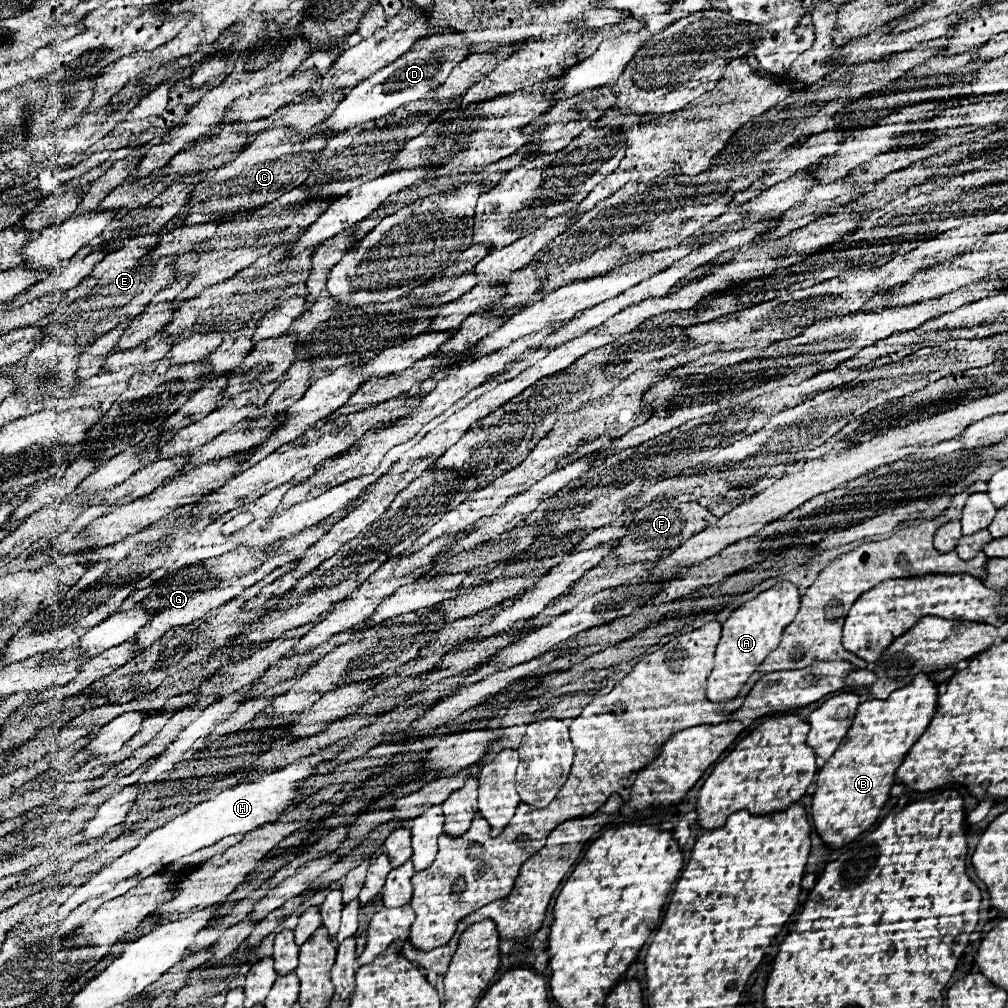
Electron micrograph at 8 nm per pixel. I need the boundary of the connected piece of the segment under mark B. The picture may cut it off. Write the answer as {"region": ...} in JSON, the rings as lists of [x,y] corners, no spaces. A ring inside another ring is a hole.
{"region":[[[921,672],[907,686],[893,690],[887,700],[871,698],[859,704],[845,740],[817,772],[811,816],[827,846],[843,848],[875,824],[889,798],[891,786],[895,784],[895,770],[929,726],[937,698],[937,686],[925,672]]]}

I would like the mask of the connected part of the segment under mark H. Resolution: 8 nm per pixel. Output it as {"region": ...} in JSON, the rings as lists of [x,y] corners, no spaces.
{"region":[[[339,740],[327,748],[323,748],[321,752],[301,758],[289,766],[285,766],[283,770],[277,770],[257,782],[241,782],[235,788],[223,790],[219,794],[215,794],[213,798],[199,802],[197,806],[193,806],[191,810],[187,810],[185,814],[169,820],[165,826],[155,828],[153,832],[149,832],[139,846],[135,846],[133,850],[125,852],[123,856],[115,858],[111,864],[103,866],[97,874],[91,876],[89,882],[85,882],[83,886],[75,888],[75,894],[71,894],[65,904],[59,906],[59,910],[55,912],[55,916],[51,916],[51,910],[39,910],[33,916],[27,916],[25,920],[21,920],[21,942],[23,944],[33,944],[39,942],[45,936],[57,934],[57,936],[67,936],[69,932],[73,932],[75,928],[79,928],[85,920],[89,920],[93,914],[93,908],[99,908],[103,902],[113,900],[121,894],[125,894],[129,890],[129,886],[139,884],[143,878],[159,872],[161,868],[165,868],[167,864],[171,864],[165,858],[183,858],[195,850],[201,850],[205,846],[211,846],[215,842],[219,842],[225,836],[231,834],[245,834],[261,824],[267,822],[275,822],[277,816],[289,808],[293,808],[293,800],[299,796],[295,790],[301,786],[303,778],[313,774],[313,768],[321,762],[321,760],[329,760],[333,758],[333,754],[337,754],[349,740]]]}

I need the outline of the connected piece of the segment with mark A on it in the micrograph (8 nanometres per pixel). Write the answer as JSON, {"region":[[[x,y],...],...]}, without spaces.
{"region":[[[777,582],[769,590],[759,592],[755,598],[747,600],[741,608],[733,610],[723,622],[721,640],[715,650],[715,666],[707,678],[707,698],[711,702],[731,700],[739,694],[741,686],[755,672],[755,668],[773,652],[781,642],[781,632],[793,622],[799,610],[799,590],[791,582]]]}

